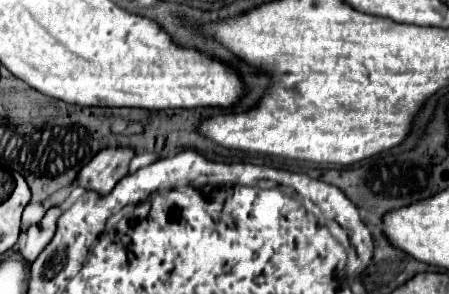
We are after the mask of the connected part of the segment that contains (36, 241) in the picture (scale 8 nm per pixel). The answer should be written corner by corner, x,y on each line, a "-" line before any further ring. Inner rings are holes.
52,207
52,209
48,209
48,213
42,217
40,223
28,227
26,245
22,249
22,257
26,263
34,263
36,257
44,251
44,247
52,241
54,233
56,233
56,221
60,215
62,215
62,209

